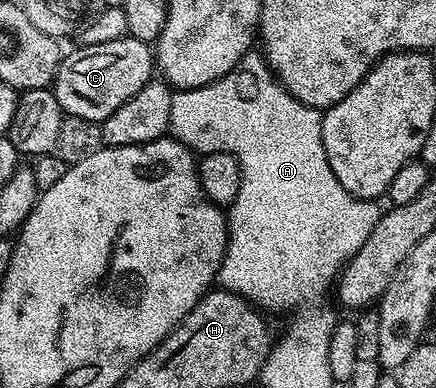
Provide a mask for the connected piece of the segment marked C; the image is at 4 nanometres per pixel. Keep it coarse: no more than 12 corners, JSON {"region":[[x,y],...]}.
{"region":[[132,35],[77,48],[54,80],[65,115],[101,124],[154,77]]}

